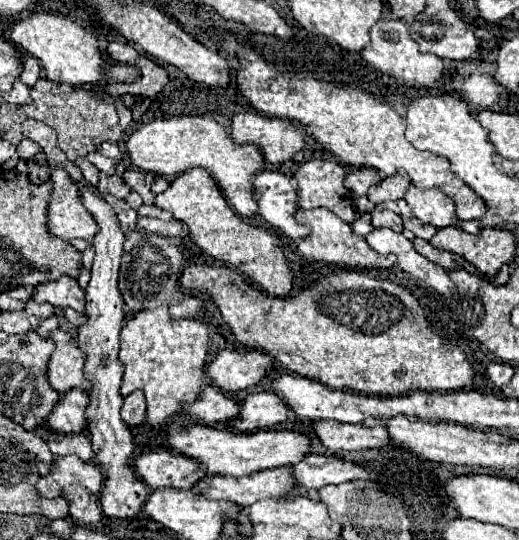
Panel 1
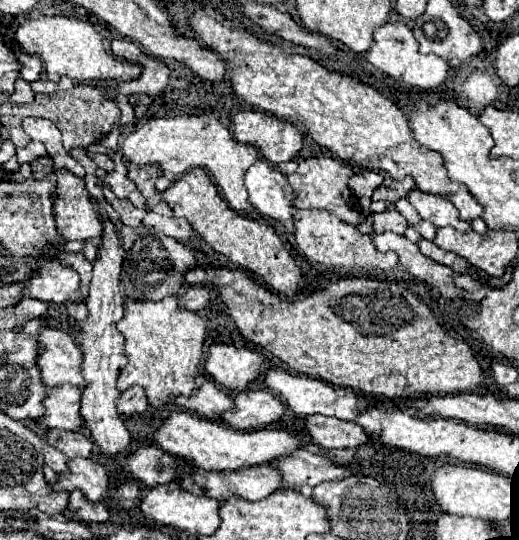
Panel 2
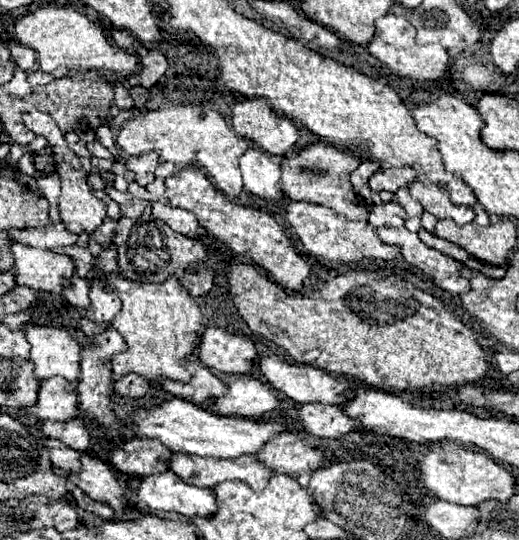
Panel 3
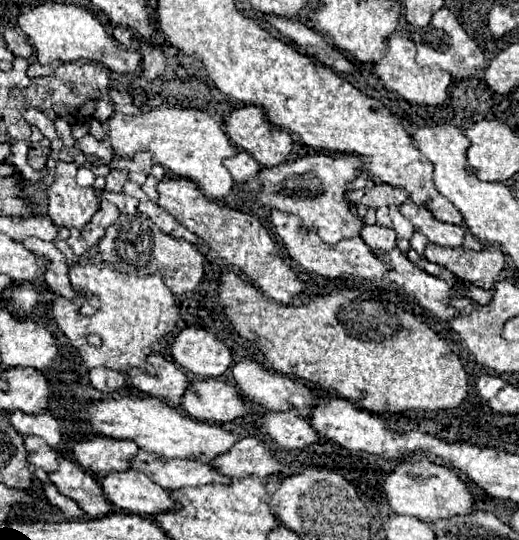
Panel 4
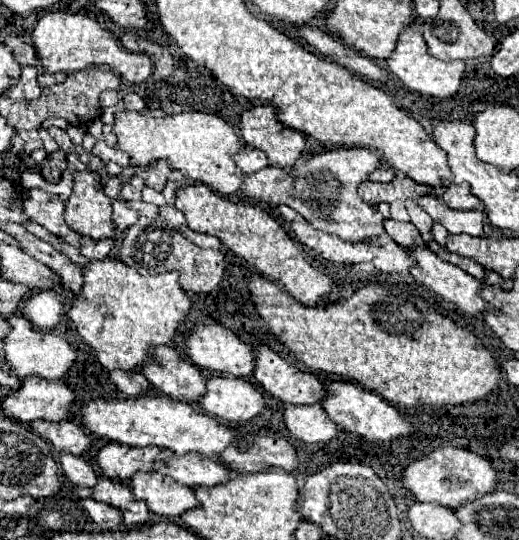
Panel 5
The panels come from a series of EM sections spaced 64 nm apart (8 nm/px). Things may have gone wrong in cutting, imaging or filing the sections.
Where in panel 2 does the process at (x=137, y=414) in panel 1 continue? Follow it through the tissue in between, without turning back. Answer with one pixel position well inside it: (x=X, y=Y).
(x=135, y=401)

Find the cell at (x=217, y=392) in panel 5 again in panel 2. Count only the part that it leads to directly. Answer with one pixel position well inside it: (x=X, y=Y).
(x=254, y=410)

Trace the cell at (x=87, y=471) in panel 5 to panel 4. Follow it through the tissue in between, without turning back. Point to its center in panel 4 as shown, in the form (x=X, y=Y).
(x=46, y=457)

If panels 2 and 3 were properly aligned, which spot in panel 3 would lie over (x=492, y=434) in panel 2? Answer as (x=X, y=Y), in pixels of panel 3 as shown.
(x=491, y=423)

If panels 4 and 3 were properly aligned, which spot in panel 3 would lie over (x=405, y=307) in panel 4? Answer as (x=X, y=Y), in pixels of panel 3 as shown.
(x=423, y=287)

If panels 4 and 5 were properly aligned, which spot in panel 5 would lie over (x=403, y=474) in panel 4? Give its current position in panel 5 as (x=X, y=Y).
(x=433, y=465)

